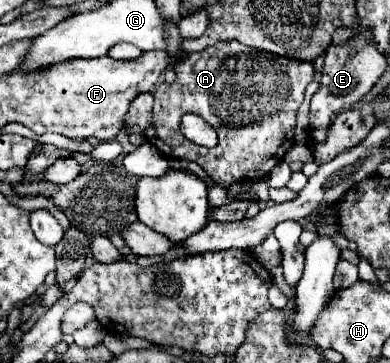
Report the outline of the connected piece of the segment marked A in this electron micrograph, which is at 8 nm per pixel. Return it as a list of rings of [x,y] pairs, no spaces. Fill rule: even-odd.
[[[234,40],[234,42],[220,42],[208,46],[202,52],[192,52],[190,56],[174,64],[174,72],[176,72],[176,80],[172,84],[162,82],[154,90],[154,112],[152,112],[150,128],[144,132],[146,140],[154,144],[166,158],[198,162],[218,184],[230,186],[234,182],[264,180],[268,172],[278,162],[282,162],[284,154],[294,144],[296,110],[304,100],[306,86],[314,80],[312,62],[276,56],[272,52],[248,48]],[[186,112],[202,116],[218,132],[218,144],[214,148],[190,144],[190,140],[182,136],[180,118]]]

